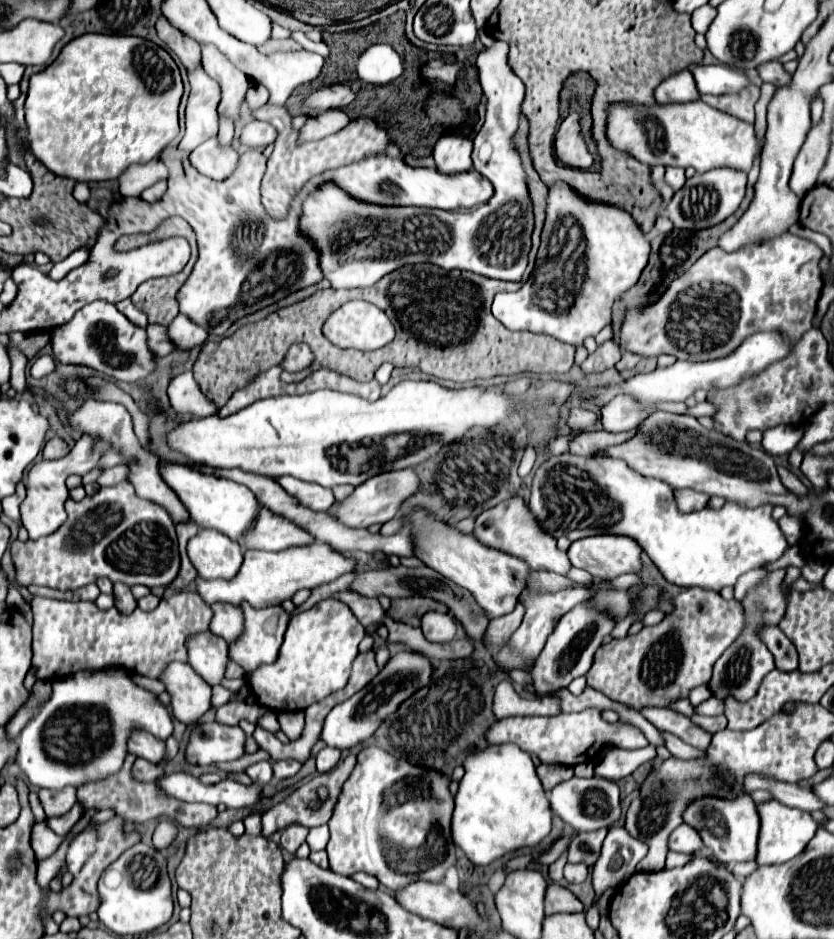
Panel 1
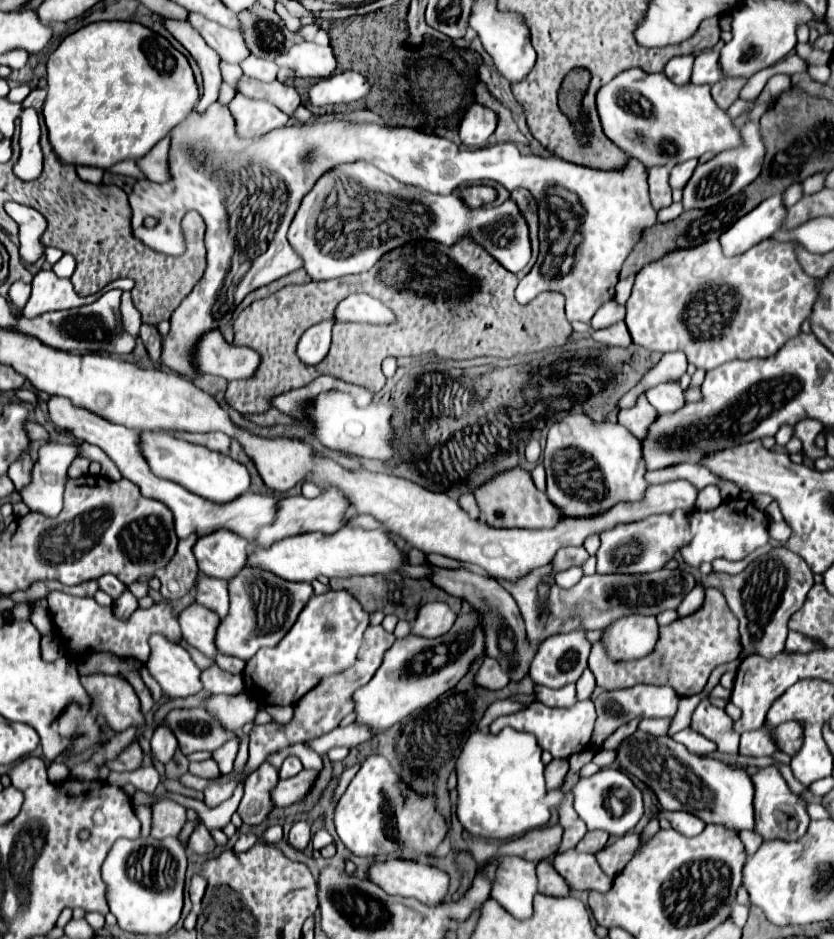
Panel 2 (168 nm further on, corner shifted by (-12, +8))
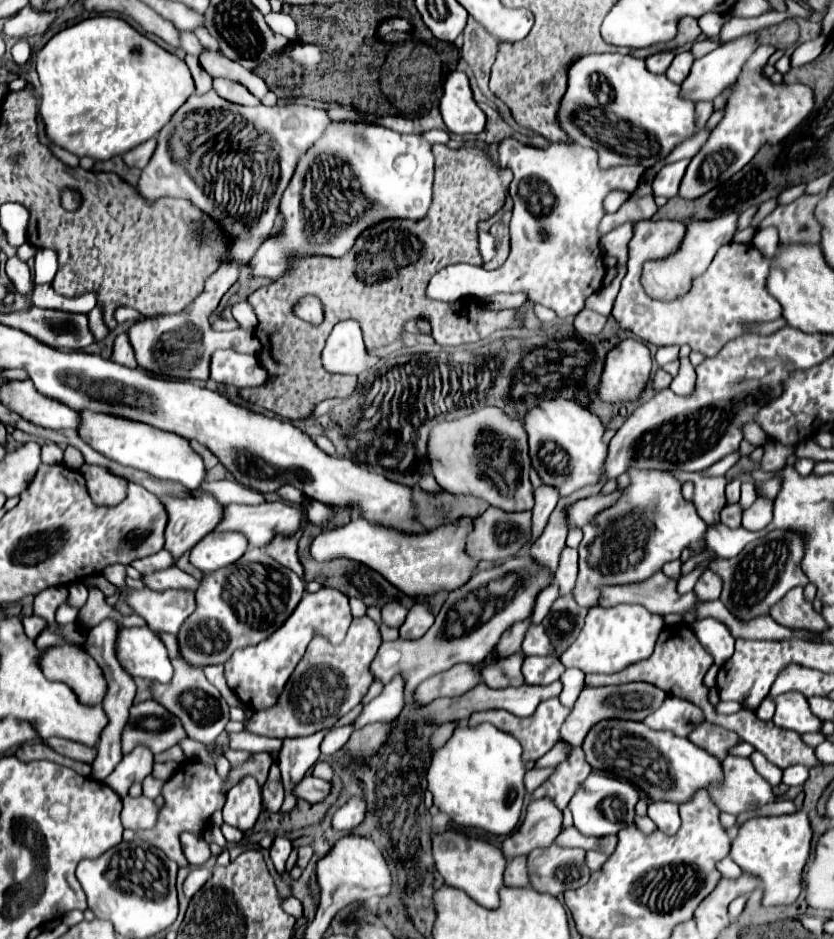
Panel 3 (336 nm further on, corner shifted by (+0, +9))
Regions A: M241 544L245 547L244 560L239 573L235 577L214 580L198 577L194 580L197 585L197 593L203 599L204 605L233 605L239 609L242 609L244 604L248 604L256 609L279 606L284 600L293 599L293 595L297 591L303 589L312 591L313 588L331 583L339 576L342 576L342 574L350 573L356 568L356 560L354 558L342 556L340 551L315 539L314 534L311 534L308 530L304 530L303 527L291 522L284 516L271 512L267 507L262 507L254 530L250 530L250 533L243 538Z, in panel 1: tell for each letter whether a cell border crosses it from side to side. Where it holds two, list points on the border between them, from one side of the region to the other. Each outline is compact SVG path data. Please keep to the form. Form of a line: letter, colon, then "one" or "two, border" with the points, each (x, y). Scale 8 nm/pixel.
A: two, border (317, 540), (309, 545), (294, 546), (278, 551), (259, 548), (245, 549)

